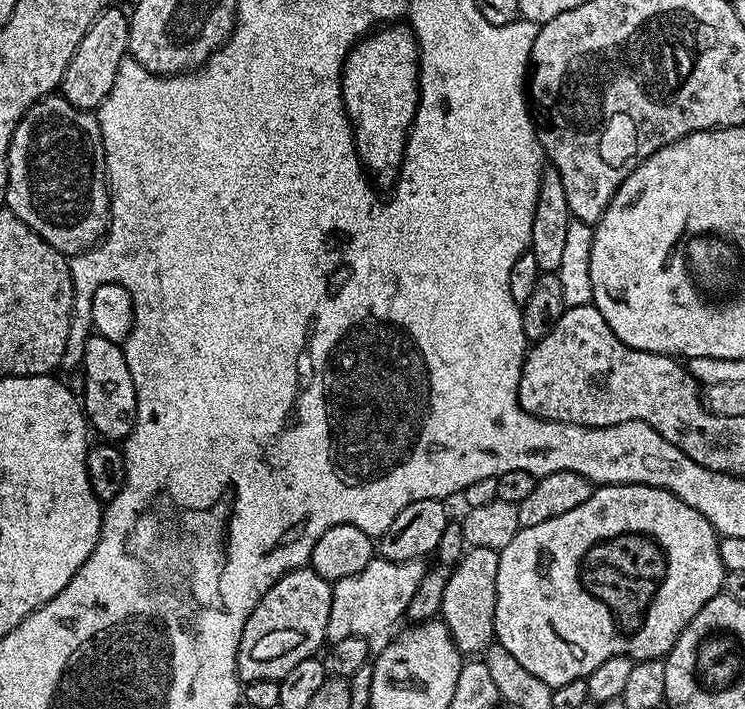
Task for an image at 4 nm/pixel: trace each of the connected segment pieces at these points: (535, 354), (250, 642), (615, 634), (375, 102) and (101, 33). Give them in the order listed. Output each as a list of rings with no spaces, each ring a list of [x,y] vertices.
[[[591,303],[569,307],[558,318],[558,322],[550,330],[550,334],[546,334],[546,338],[535,341],[527,349],[524,357],[524,369],[520,372],[520,385],[516,399],[519,401],[521,411],[528,412],[531,416],[537,416],[539,420],[557,420],[559,424],[577,424],[583,428],[605,428],[606,426],[614,426],[622,422],[630,422],[631,420],[645,420],[648,425],[656,432],[662,434],[662,438],[667,440],[669,437],[678,438],[683,430],[683,423],[688,419],[688,414],[692,414],[696,408],[700,406],[700,388],[696,386],[696,380],[683,368],[679,359],[673,358],[667,354],[658,352],[643,352],[637,348],[632,348],[628,344],[623,344],[614,334],[614,330],[610,330],[610,326],[606,322],[606,318],[602,318],[602,314]]]
[[[311,567],[294,568],[276,580],[268,588],[267,594],[256,603],[242,630],[242,638],[236,651],[236,670],[241,681],[279,681],[286,674],[290,674],[290,670],[294,670],[294,666],[298,666],[298,662],[313,659],[326,644],[331,601],[332,584],[323,580],[317,572],[313,572]]]
[[[605,484],[597,487],[590,498],[582,502],[582,506],[574,506],[574,510],[558,514],[558,518],[550,518],[550,522],[538,522],[536,526],[520,528],[515,538],[505,548],[499,549],[495,639],[507,652],[514,654],[520,665],[534,674],[534,678],[546,682],[551,689],[587,678],[598,666],[614,656],[629,656],[636,662],[667,657],[690,618],[694,618],[694,614],[698,614],[706,602],[721,595],[726,569],[716,549],[717,543],[718,536],[712,524],[698,514],[698,510],[686,506],[686,502],[664,488],[651,488],[649,484]]]
[[[396,6],[396,16],[376,16],[376,20],[369,21],[368,28],[360,32],[349,44],[348,52],[342,53],[338,73],[340,89],[343,90],[344,108],[353,124],[353,136],[361,164],[371,177],[374,176],[373,181],[379,187],[391,187],[399,175],[400,163],[404,159],[405,142],[416,116],[419,100],[419,52],[411,25],[404,19],[402,10]]]
[[[109,6],[99,12],[92,25],[86,30],[82,42],[74,50],[70,62],[60,79],[59,95],[69,100],[75,108],[81,110],[96,110],[110,94],[114,86],[114,78],[118,78],[118,66],[126,58],[128,52],[128,22],[127,11]]]

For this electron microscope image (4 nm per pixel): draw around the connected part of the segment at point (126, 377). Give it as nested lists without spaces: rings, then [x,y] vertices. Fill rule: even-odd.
[[[91,334],[82,348],[82,372],[84,374],[84,384],[81,390],[80,401],[85,416],[91,429],[101,435],[101,439],[110,442],[120,442],[131,435],[135,427],[136,418],[136,391],[133,386],[133,379],[130,378],[129,367],[126,366],[123,347],[117,342],[105,338],[99,334]]]

